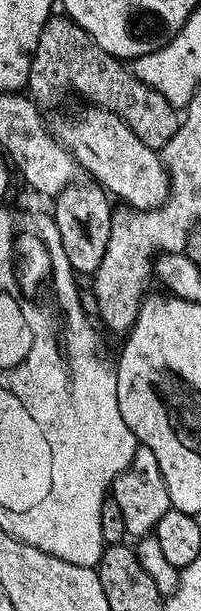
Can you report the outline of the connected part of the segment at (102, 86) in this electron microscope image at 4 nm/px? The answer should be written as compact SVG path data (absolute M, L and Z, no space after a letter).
M53 16L42 28L42 36L38 36L36 50L32 53L26 90L41 108L58 105L73 90L88 98L84 100L91 105L117 114L142 144L153 148L166 145L180 127L181 115L157 90L137 80L121 59L98 48L89 34L67 16Z

